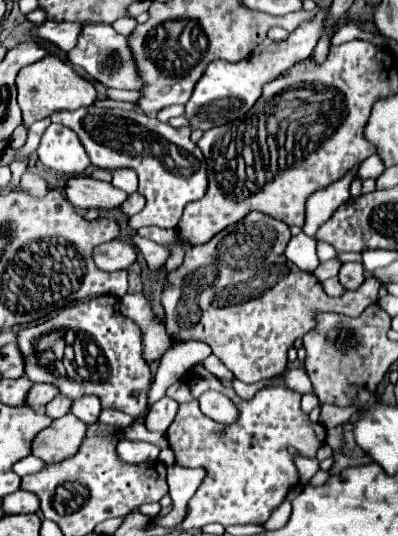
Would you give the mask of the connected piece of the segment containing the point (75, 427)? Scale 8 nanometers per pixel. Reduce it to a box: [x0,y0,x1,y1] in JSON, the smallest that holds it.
[32,413,86,463]

